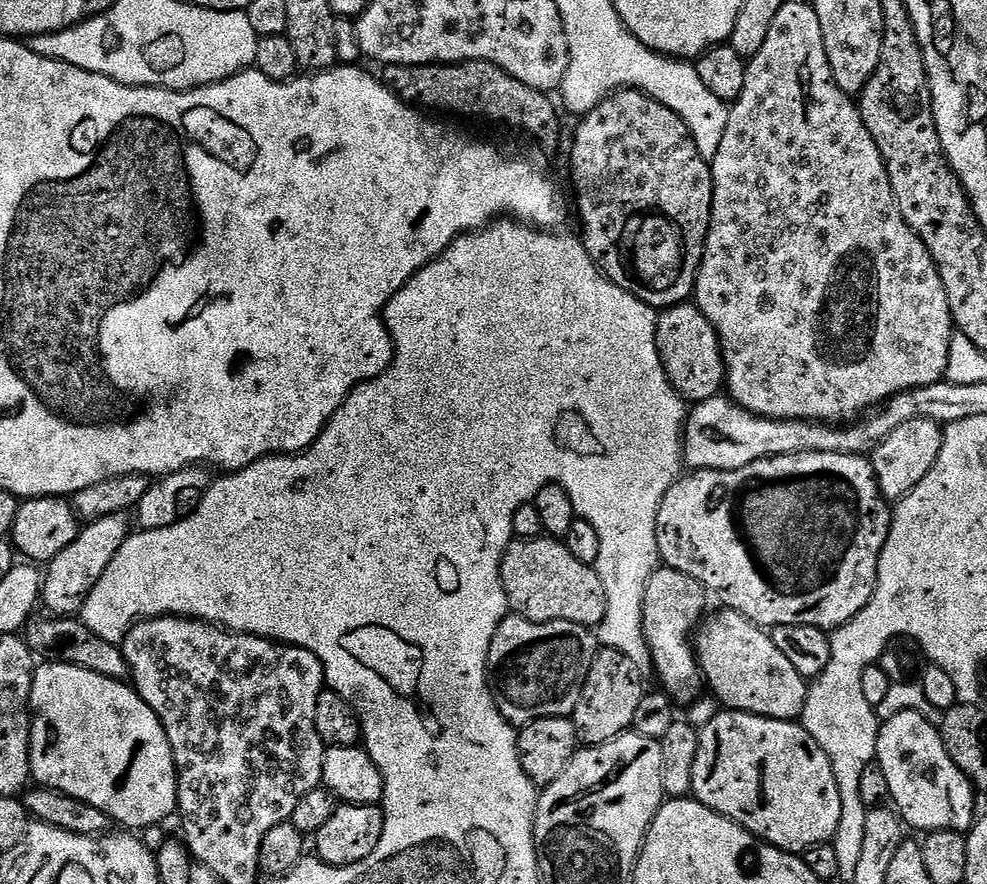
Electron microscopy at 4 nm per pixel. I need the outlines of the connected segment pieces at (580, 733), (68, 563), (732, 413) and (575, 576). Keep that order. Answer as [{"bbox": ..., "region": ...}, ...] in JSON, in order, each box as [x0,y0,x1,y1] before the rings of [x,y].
[{"bbox":[571,648,646,746],"region":[[[612,648],[597,651],[594,666],[584,683],[578,706],[571,714],[572,725],[576,728],[576,739],[584,746],[608,744],[625,735],[633,727],[639,703],[646,693],[645,673],[626,654]]]},{"bbox":[41,512,130,616],"region":[[[119,512],[87,523],[76,536],[74,543],[49,561],[47,567],[49,570],[45,571],[41,587],[42,602],[43,605],[46,604],[45,609],[49,613],[58,616],[74,616],[81,611],[87,595],[128,539],[130,535],[128,519],[130,520],[127,513]]]},{"bbox":[682,382,960,471],"region":[[[951,382],[916,388],[891,397],[883,407],[869,415],[873,415],[869,420],[852,424],[849,428],[836,428],[840,426],[833,426],[828,422],[769,420],[766,416],[755,416],[727,395],[721,394],[702,401],[687,413],[682,429],[682,460],[692,470],[732,471],[750,466],[755,460],[766,460],[770,456],[789,456],[795,452],[868,454],[903,423],[920,417],[930,419],[930,414],[927,414],[930,406],[940,406],[940,396],[960,396],[960,390],[956,390],[956,384]]]},{"bbox":[500,538,608,630],"region":[[[537,538],[535,540],[513,539],[500,563],[500,581],[508,599],[509,609],[519,619],[528,620],[532,624],[546,622],[574,622],[593,630],[599,629],[606,618],[608,603],[606,602],[606,586],[602,586],[602,578],[595,567],[586,562],[578,562],[574,554],[570,554],[567,543],[556,538]]]}]

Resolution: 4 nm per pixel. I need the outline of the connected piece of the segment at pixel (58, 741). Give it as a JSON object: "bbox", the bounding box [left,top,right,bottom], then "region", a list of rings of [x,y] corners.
{"bbox":[30,662,177,830],"region":[[[71,662],[44,664],[41,668],[39,665],[32,677],[30,719],[32,774],[37,785],[78,798],[102,810],[128,830],[152,828],[177,811],[176,764],[172,760],[172,747],[160,719],[136,693],[135,687],[79,668]]]}

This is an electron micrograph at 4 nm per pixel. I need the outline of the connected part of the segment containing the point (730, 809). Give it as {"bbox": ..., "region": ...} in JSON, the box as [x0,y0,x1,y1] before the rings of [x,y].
{"bbox":[691,710,842,854],"region":[[[720,710],[714,724],[720,729],[706,736],[706,747],[702,752],[703,763],[708,763],[712,768],[698,766],[694,770],[691,795],[695,799],[781,852],[803,854],[809,848],[835,841],[838,822],[842,818],[838,782],[826,750],[818,746],[815,738],[804,729],[803,723],[755,716],[753,712]]]}

